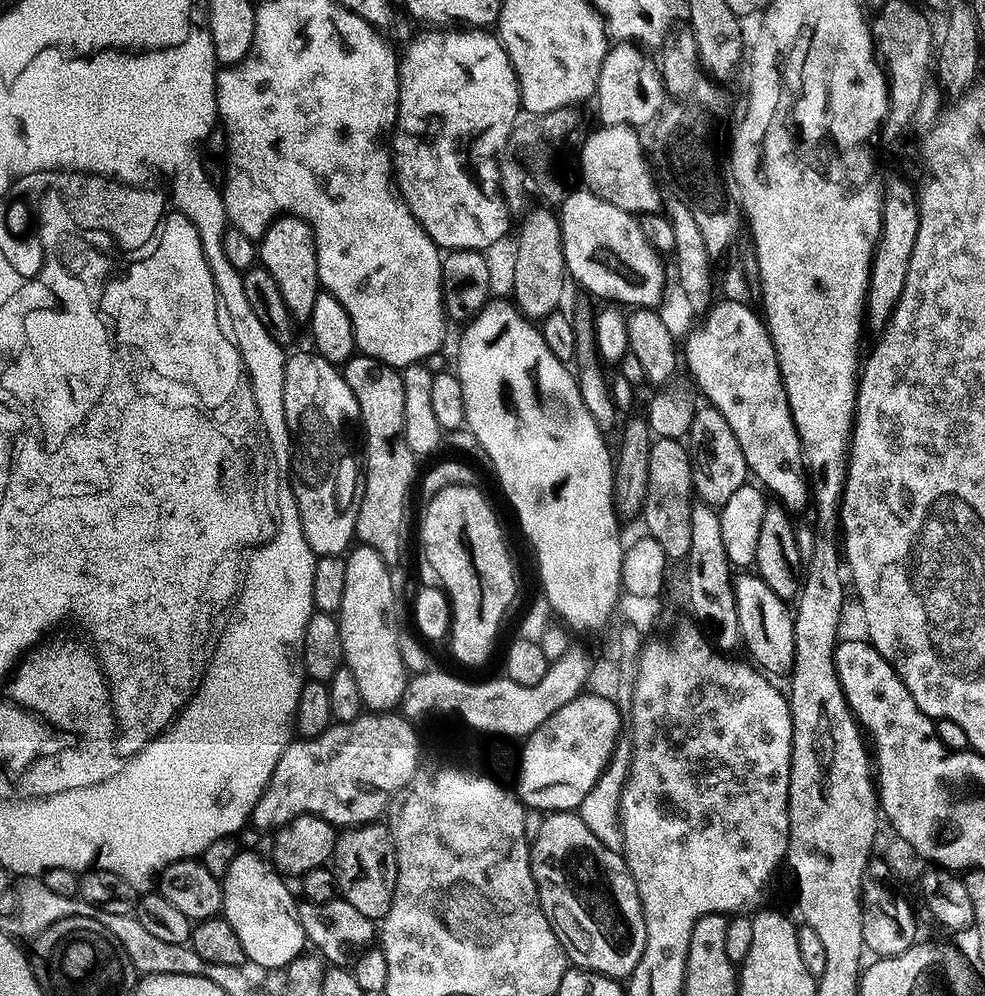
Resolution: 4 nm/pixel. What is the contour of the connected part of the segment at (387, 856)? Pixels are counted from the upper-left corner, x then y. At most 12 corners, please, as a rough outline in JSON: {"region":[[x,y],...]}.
{"region":[[377,822],[338,840],[343,899],[383,922],[396,841]]}

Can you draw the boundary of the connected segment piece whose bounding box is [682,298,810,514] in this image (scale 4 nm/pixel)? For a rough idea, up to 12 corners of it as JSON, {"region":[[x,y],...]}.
{"region":[[721,299],[682,360],[789,513],[809,507],[767,323]]}

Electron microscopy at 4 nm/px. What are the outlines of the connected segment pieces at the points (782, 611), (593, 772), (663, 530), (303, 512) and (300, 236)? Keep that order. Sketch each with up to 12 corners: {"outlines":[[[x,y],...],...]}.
{"outlines":[[[763,579],[734,582],[742,642],[774,678],[796,664],[795,617]],[[581,694],[525,741],[525,805],[577,811],[621,741]],[[647,449],[642,521],[669,561],[691,550],[692,461]],[[311,351],[284,366],[286,479],[306,542],[356,540],[358,402]],[[300,217],[273,221],[258,260],[293,319],[320,293],[315,237]]]}

